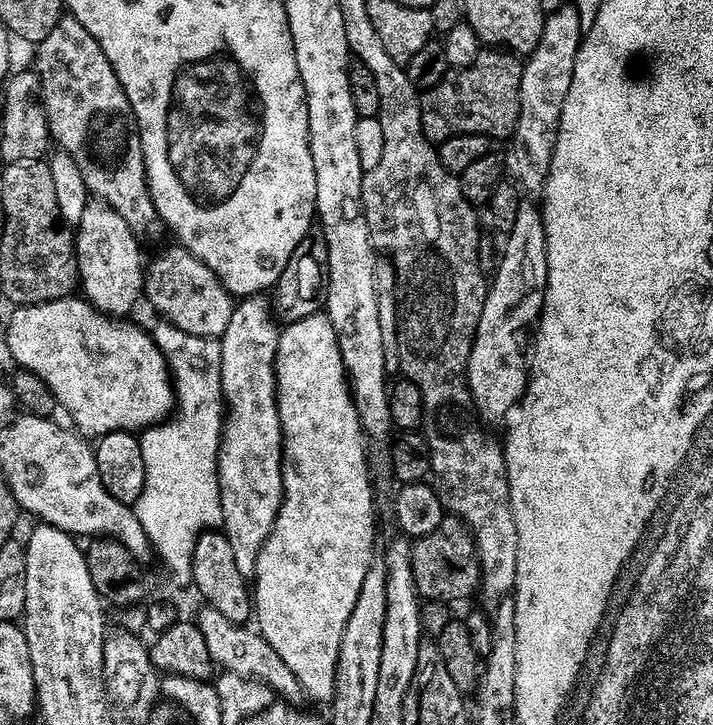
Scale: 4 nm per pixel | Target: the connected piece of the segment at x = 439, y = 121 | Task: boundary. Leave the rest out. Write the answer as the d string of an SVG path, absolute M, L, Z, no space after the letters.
M481 50L470 66L449 71L442 82L420 96L420 117L426 138L439 146L454 134L511 137L520 113L523 69L521 57L511 51Z

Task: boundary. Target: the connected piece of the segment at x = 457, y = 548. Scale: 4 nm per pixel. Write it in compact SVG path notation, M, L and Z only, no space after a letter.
M449 515L438 526L438 530L415 537L412 544L412 569L414 586L425 601L475 597L480 586L480 559L471 528L457 516Z

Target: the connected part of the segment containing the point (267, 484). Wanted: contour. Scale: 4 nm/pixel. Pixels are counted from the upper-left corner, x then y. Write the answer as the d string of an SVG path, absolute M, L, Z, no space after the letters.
M267 295L245 296L235 305L233 313L230 314L229 325L218 337L222 350L220 381L226 405L224 431L220 438L220 458L216 463L224 515L222 531L228 537L230 546L234 546L234 562L238 562L238 570L242 570L245 578L255 577L258 554L278 518L280 504L284 501L286 463L284 430L276 401L276 351L281 329L276 328L275 323L277 324L274 319L274 309Z

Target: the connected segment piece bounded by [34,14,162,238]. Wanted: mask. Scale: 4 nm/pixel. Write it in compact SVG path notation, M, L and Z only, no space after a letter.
M71 14L61 15L59 22L54 26L54 30L50 30L50 34L46 34L46 38L41 40L35 49L34 70L40 75L40 84L44 90L42 99L44 101L44 108L48 112L48 131L51 132L53 141L63 151L69 152L74 160L78 162L79 169L82 170L82 178L86 182L89 193L93 197L102 198L105 203L116 209L118 214L129 223L138 237L156 236L159 232L162 232L162 224L158 219L156 206L152 201L152 194L148 189L148 174L147 168L144 165L144 151L142 150L140 127L136 121L136 115L130 106L130 98L126 98L126 90L122 90L122 82L118 82L118 74L114 74L114 66L106 58L102 46L98 46L94 34L90 34L90 30L86 30L86 26L82 26L82 22L78 22L75 16Z

